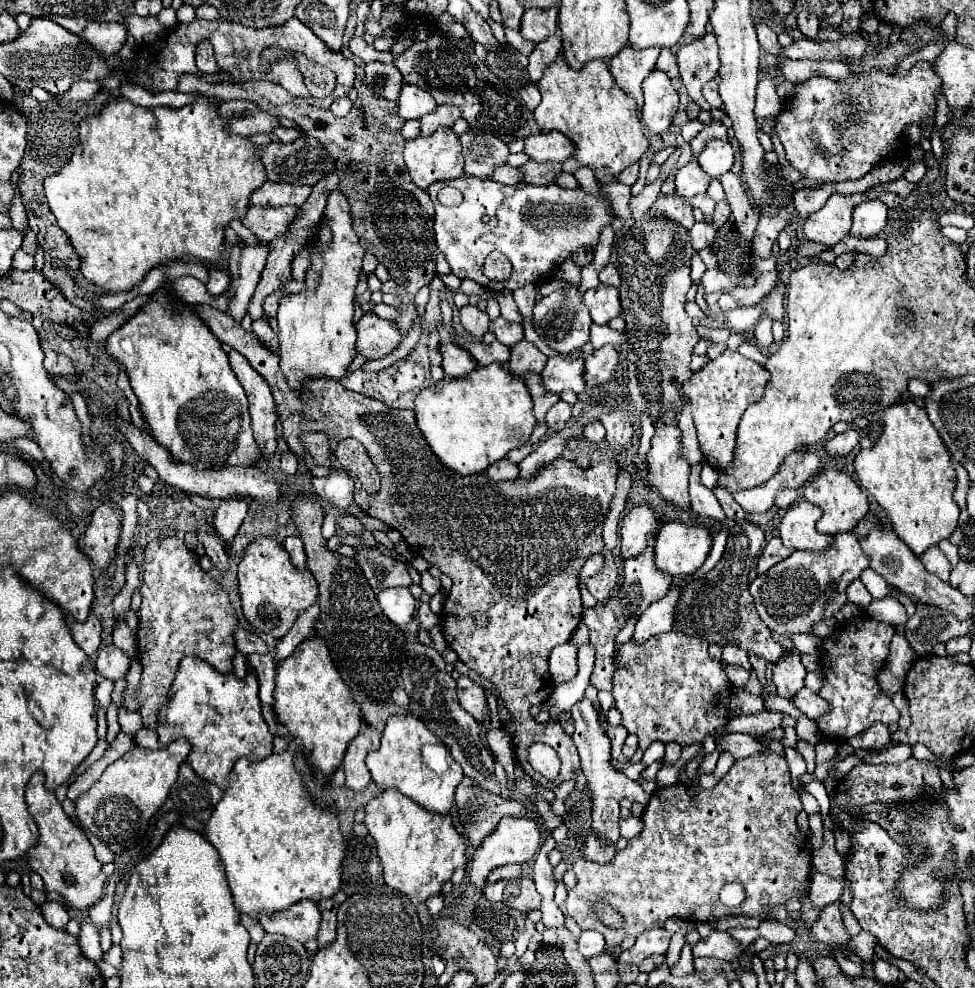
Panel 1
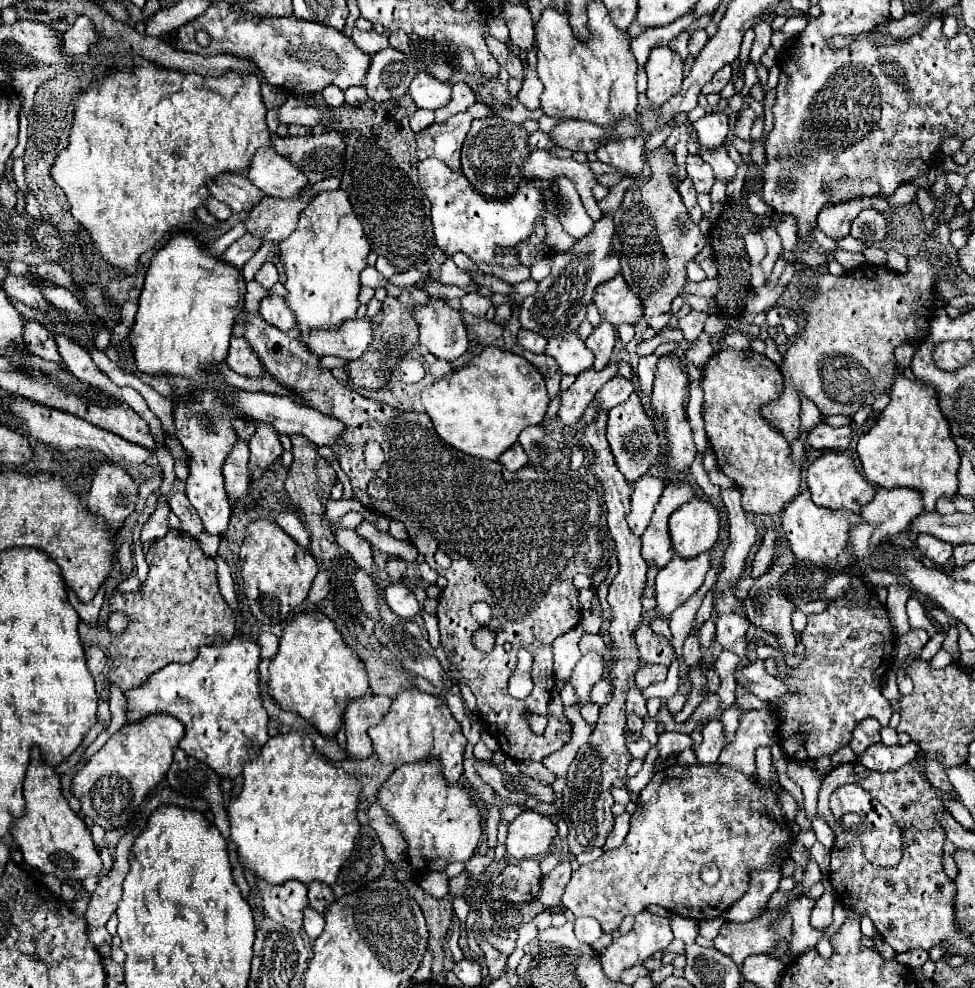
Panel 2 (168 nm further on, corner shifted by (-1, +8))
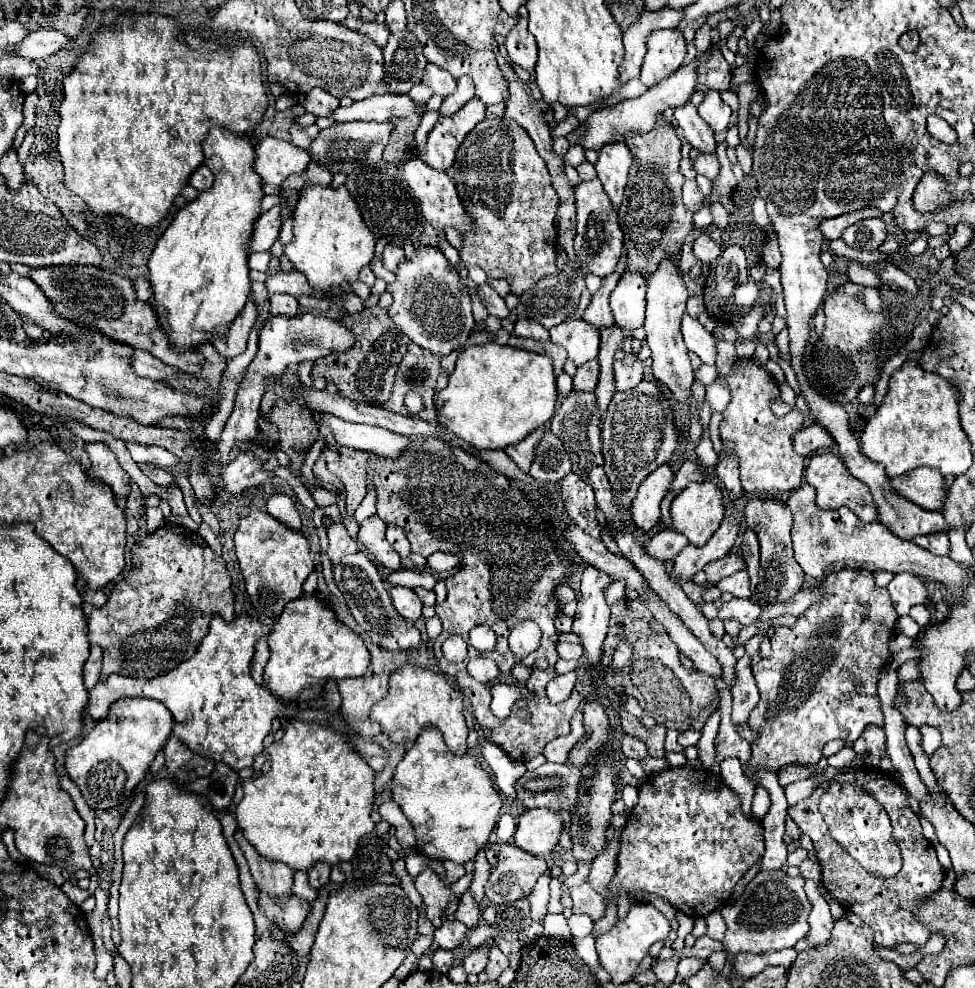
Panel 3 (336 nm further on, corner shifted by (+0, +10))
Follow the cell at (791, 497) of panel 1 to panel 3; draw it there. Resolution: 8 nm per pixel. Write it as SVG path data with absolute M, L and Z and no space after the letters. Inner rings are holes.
M738 357L724 383L730 389L730 403L720 423L720 439L738 455L744 491L748 495L764 495L764 499L796 491L802 485L804 457L792 449L792 437L804 425L802 413L794 409L782 419L772 415L770 403L780 397L780 389L776 379L754 357Z

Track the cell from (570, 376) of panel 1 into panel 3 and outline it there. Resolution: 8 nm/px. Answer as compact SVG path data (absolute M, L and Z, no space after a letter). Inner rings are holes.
M572 317L566 319L566 323L552 327L550 337L552 337L552 343L568 351L568 359L574 361L576 367L596 359L598 355L600 335L594 327L588 327L584 319L572 319Z

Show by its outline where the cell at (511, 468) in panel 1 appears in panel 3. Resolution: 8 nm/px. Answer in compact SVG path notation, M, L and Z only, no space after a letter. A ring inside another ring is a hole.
M536 429L534 433L530 433L520 443L506 447L504 453L518 465L520 471L528 471L528 467L530 467L530 463L534 459L534 449L536 449L536 445L538 445L540 439L542 439L542 429Z

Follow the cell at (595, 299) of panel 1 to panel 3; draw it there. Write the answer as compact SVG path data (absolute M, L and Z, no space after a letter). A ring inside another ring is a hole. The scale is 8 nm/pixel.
M624 271L616 289L610 295L610 309L614 315L614 323L626 331L642 327L644 307L646 307L646 281L638 273Z

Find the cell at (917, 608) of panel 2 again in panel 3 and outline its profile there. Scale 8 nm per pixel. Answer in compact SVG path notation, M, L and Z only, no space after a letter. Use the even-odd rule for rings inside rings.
M914 605L910 609L910 617L924 629L924 627L928 627L928 623L932 619L932 613L930 613L930 609L926 605Z

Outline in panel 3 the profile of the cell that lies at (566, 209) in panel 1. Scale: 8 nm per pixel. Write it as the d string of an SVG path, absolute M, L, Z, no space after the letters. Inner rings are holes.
M410 159L406 161L402 167L400 167L400 173L402 177L406 179L406 183L410 185L410 189L414 191L414 195L420 199L420 209L422 209L422 215L424 219L428 219L428 223L438 229L438 231L444 231L446 227L452 227L456 229L458 233L468 233L468 231L474 231L474 221L472 217L466 213L458 193L456 193L456 185L454 181L442 173L442 171L436 171L432 169L428 163L424 163L422 159Z

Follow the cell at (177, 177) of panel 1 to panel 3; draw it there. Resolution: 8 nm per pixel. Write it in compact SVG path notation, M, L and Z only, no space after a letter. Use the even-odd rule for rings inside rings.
M162 15L122 17L114 31L94 35L88 51L64 79L56 145L64 165L64 187L82 197L98 217L120 215L132 225L156 227L166 219L190 175L204 163L202 143L210 129L220 127L246 137L264 119L268 97L254 45L246 41L232 51L194 51L174 39L178 33L182 33L178 23Z

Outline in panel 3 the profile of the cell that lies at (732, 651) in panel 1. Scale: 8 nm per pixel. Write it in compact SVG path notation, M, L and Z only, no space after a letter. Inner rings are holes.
M730 599L730 601L724 601L720 611L718 611L718 619L720 621L736 619L740 625L750 625L758 617L760 617L760 607L754 601L750 601L750 599Z

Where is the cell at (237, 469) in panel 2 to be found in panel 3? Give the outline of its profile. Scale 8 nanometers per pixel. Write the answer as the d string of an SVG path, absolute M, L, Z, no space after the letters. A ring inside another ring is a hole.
M304 313L286 319L284 315L280 317L270 317L266 325L260 331L260 343L258 343L258 355L250 363L244 381L240 383L240 389L236 393L234 401L234 411L230 419L224 425L222 439L216 443L218 457L222 461L232 461L234 451L240 443L248 443L254 439L258 433L258 417L260 417L260 399L266 391L266 383L270 377L280 377L288 365L296 365L302 361L316 361L320 357L326 357L330 353L344 353L356 345L356 335L346 329L340 321L328 319L328 317L318 317L314 313Z

